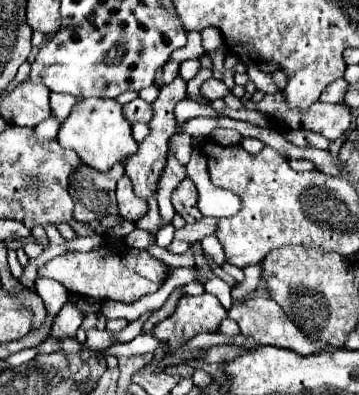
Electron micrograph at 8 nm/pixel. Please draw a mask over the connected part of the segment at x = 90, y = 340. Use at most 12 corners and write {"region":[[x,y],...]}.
{"region":[[86,331],[86,347],[104,351],[114,343],[110,331]]}

